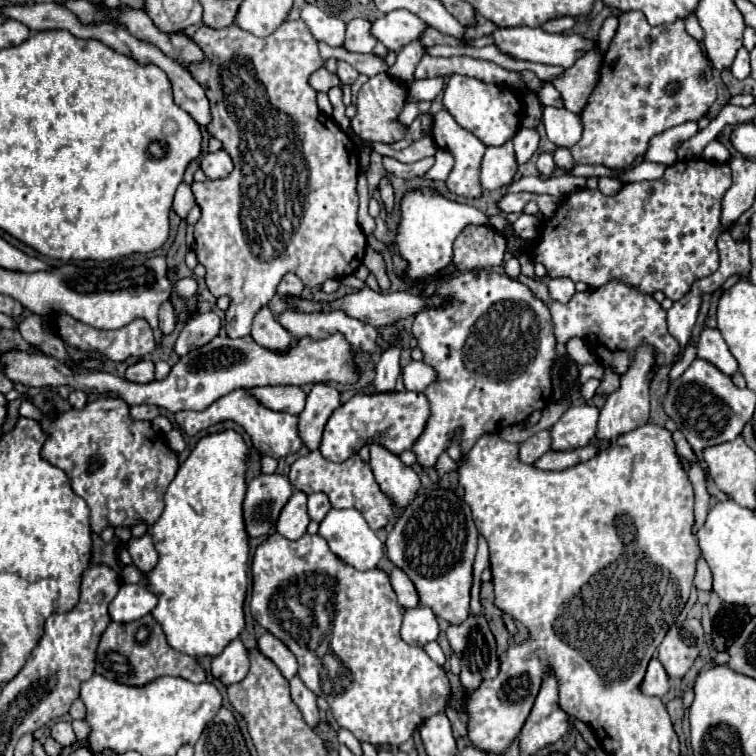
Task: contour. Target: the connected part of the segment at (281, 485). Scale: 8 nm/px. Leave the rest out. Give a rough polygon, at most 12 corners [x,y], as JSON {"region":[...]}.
{"region":[[282,474],[248,482],[248,536],[268,534],[292,486]]}

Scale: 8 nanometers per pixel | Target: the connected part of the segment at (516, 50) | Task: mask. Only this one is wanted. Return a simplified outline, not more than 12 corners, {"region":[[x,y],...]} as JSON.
{"region":[[496,28],[500,52],[568,68],[596,46],[576,34]]}

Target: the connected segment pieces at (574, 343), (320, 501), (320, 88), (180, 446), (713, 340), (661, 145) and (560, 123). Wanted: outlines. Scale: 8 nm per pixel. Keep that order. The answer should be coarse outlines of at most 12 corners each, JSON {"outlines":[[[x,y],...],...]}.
{"outlines":[[[580,338],[566,344],[576,364],[594,364],[592,348]],[[326,494],[308,496],[308,516],[322,522],[330,512]],[[326,68],[316,70],[310,76],[310,86],[316,92],[328,92],[338,86],[336,74]],[[177,429],[165,435],[168,446],[179,454],[185,449],[184,437]],[[704,328],[698,356],[728,376],[738,362],[718,330]],[[698,122],[674,126],[650,140],[644,160],[672,166],[678,144],[698,132]],[[542,106],[550,142],[570,148],[582,136],[580,116]]]}

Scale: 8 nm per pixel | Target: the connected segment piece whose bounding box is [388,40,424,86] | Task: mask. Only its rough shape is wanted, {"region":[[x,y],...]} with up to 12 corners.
{"region":[[422,42],[404,46],[388,74],[410,86],[424,56]]}

